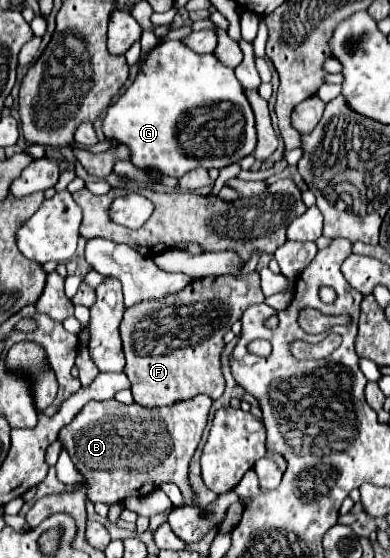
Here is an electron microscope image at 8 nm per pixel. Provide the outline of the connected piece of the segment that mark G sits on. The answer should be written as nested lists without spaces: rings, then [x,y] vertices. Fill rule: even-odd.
[[[178,40],[160,42],[146,56],[146,64],[138,72],[134,84],[108,108],[102,130],[106,136],[116,138],[130,148],[134,166],[156,166],[156,170],[174,178],[180,178],[194,168],[220,170],[228,164],[240,162],[256,150],[254,114],[238,78],[234,76],[234,70],[222,66],[214,58],[214,54],[196,54]],[[194,112],[206,112],[206,118],[182,120],[184,116],[190,116]]]

